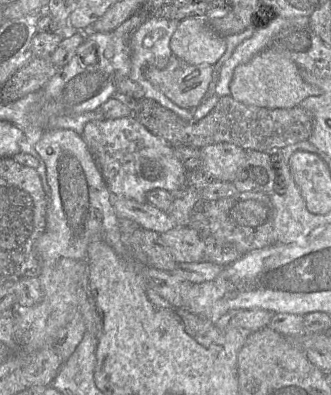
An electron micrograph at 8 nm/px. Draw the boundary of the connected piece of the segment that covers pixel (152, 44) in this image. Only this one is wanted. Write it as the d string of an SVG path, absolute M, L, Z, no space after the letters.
M147 17L147 20L135 30L129 40L131 69L128 78L137 82L143 88L145 98L156 101L161 106L176 113L183 120L193 122L193 113L195 111L195 108L185 109L177 106L176 104L171 102L160 90L158 90L151 82L149 82L143 74L144 69L148 66L154 66L158 69L166 67L170 57L172 56L172 51L169 45L170 39L178 25L179 21L177 20Z

